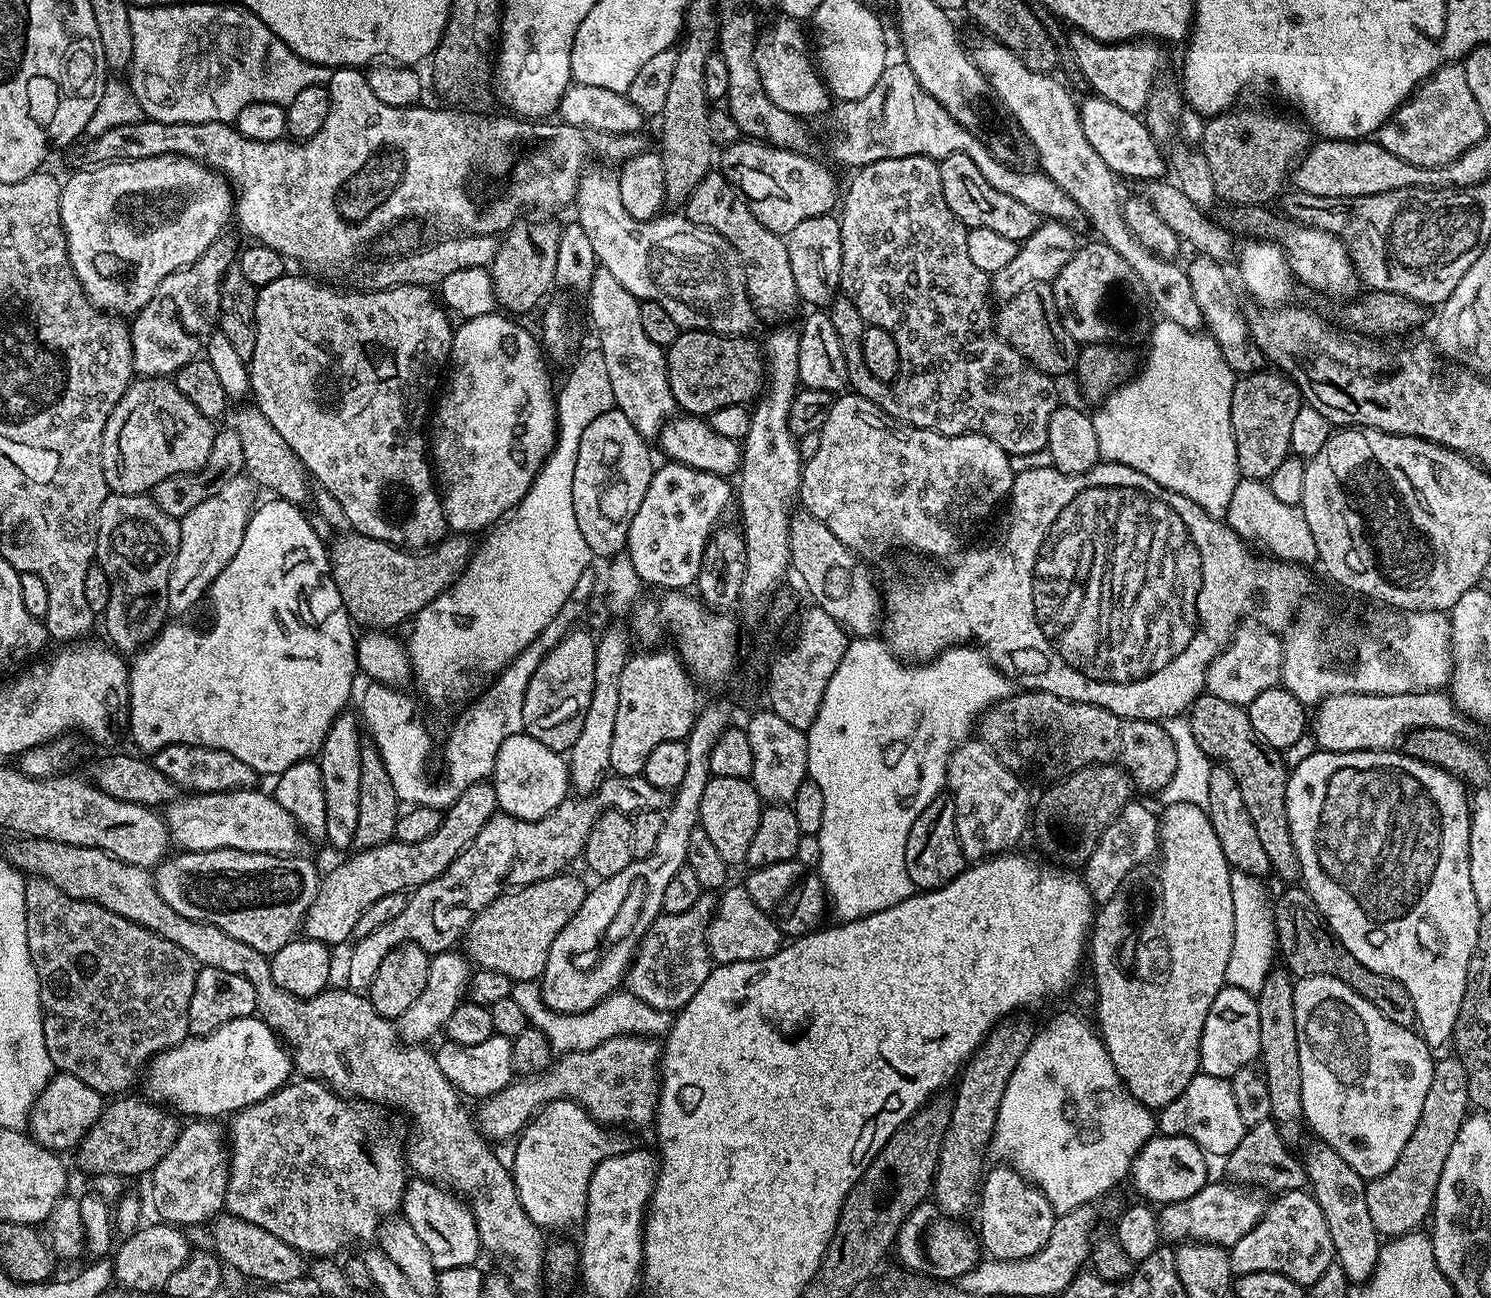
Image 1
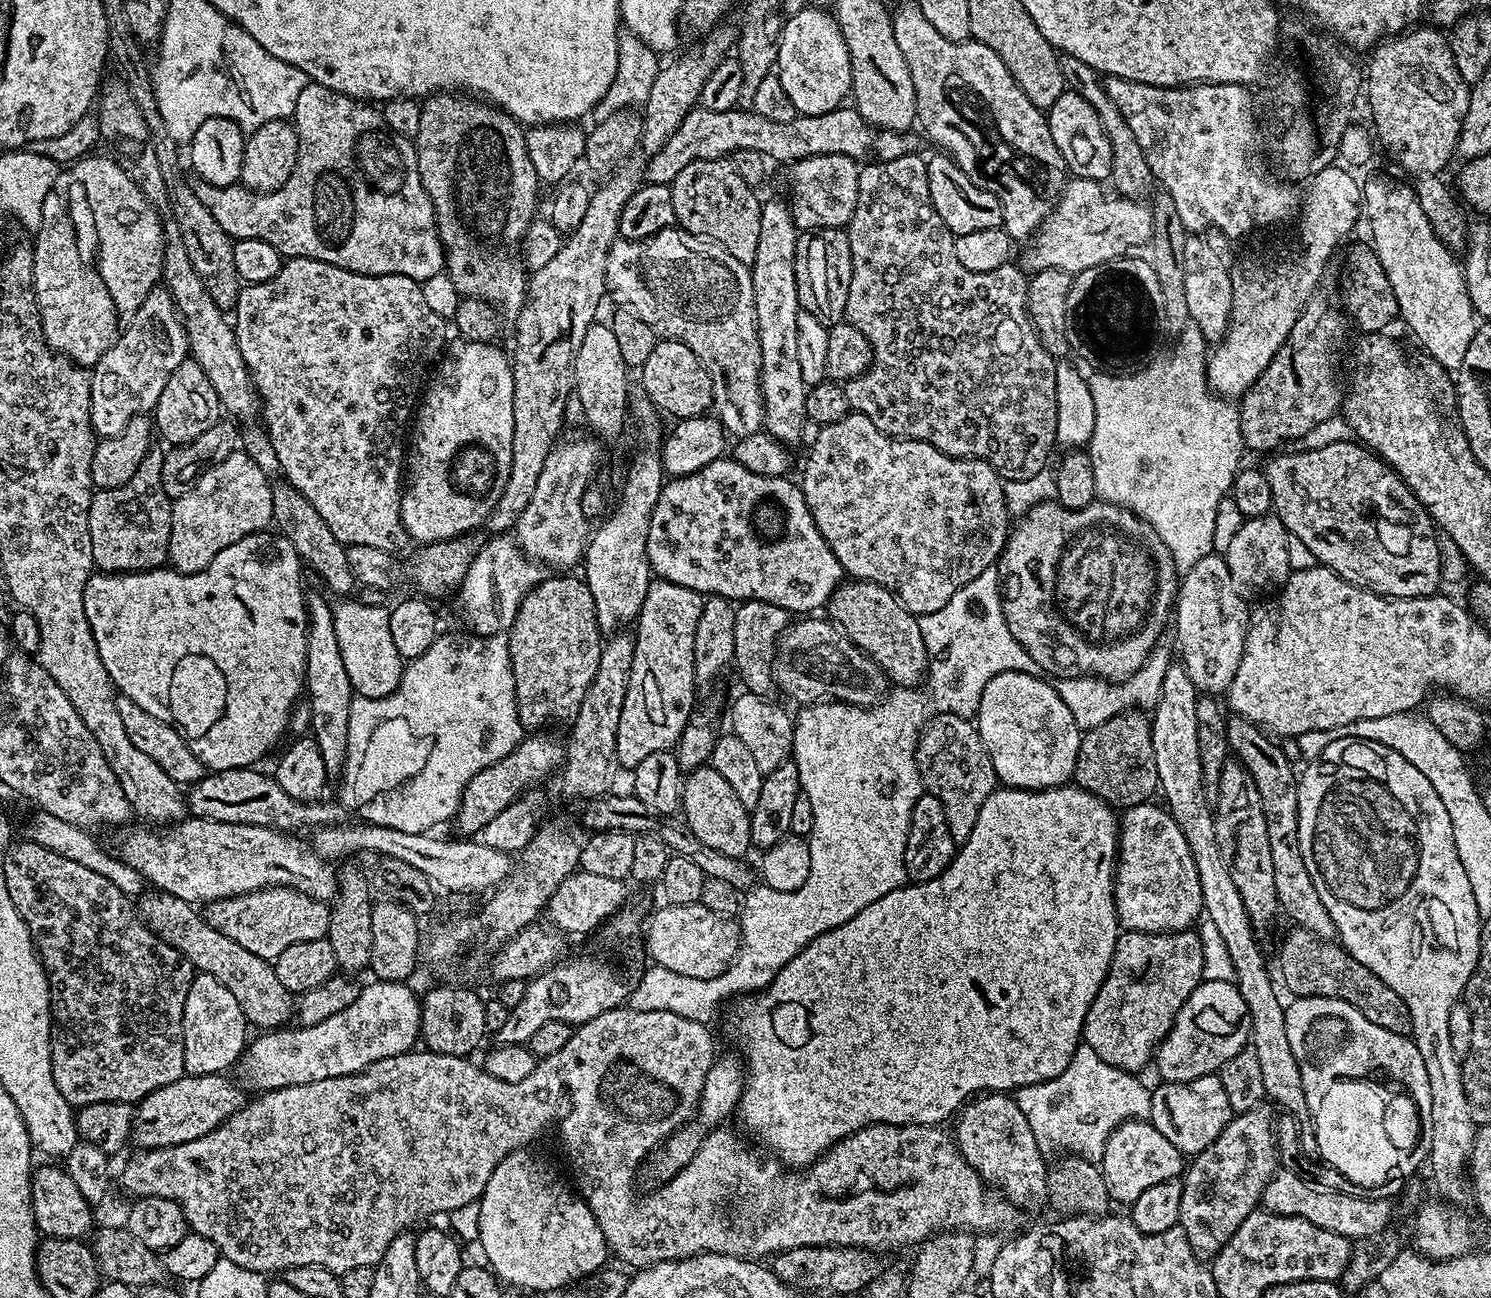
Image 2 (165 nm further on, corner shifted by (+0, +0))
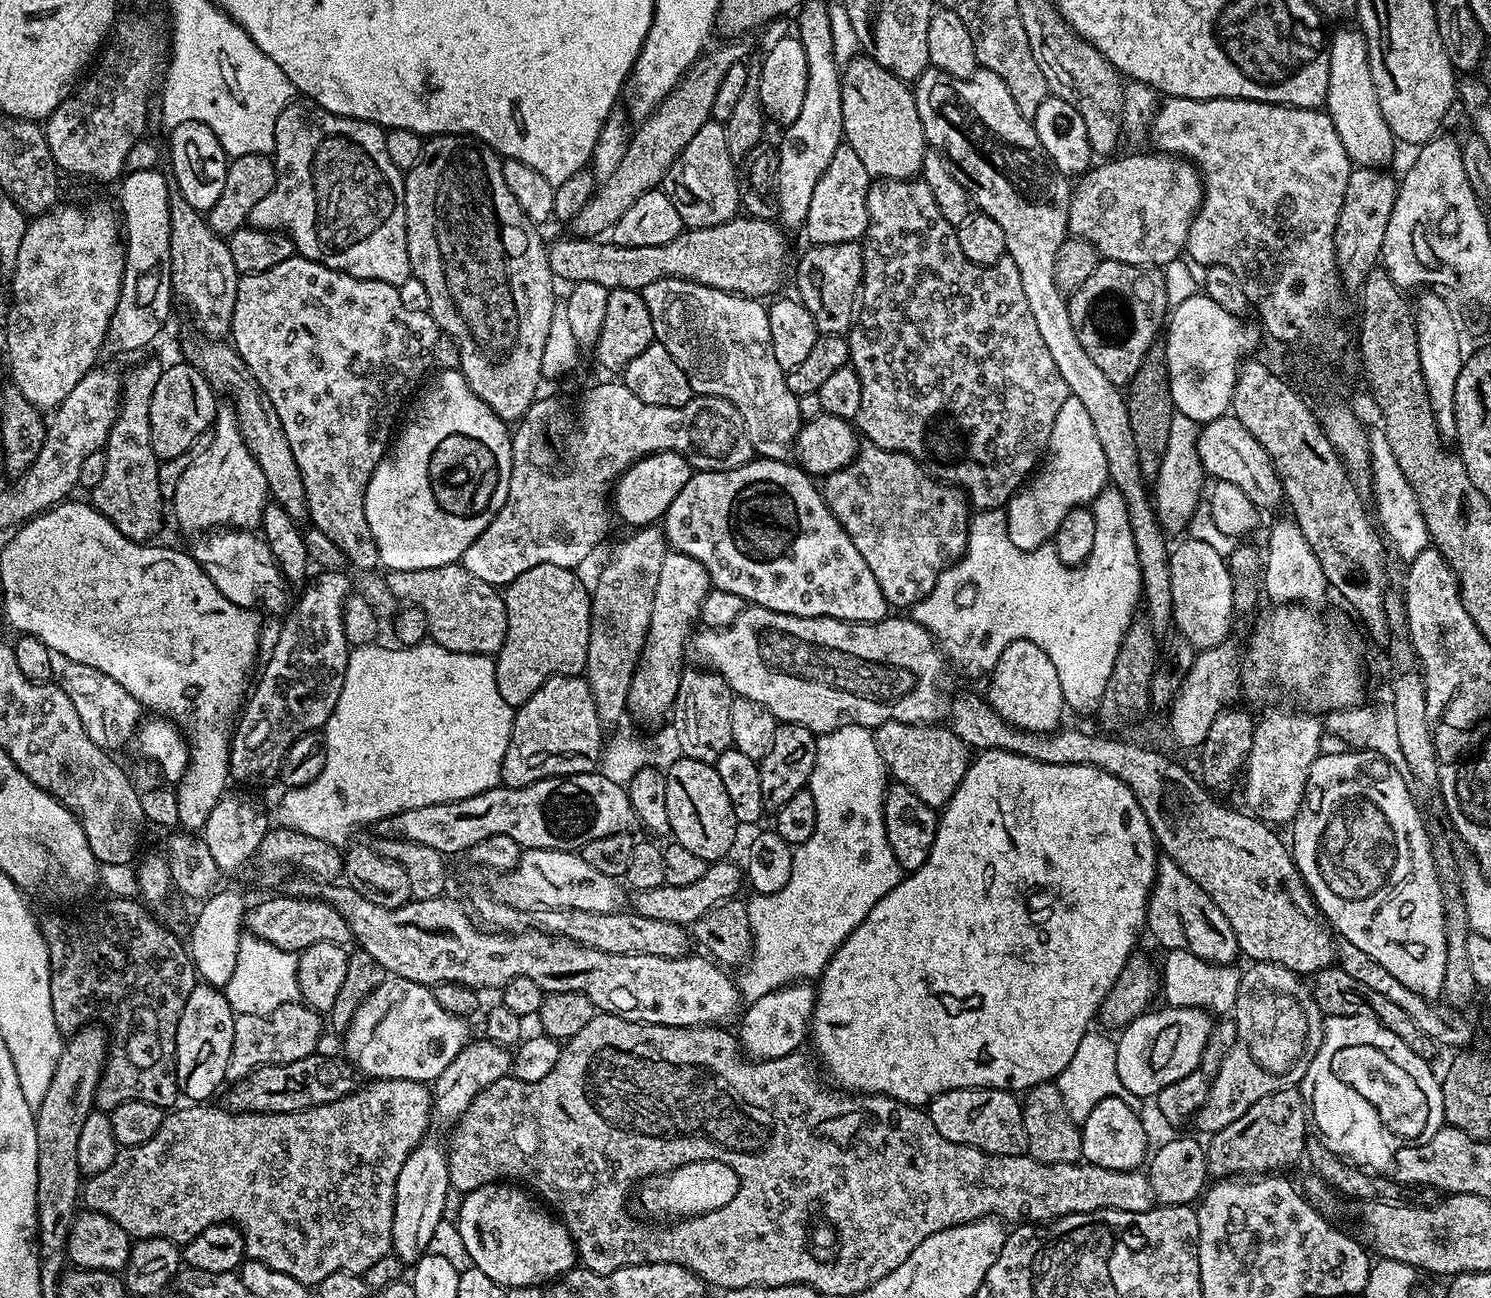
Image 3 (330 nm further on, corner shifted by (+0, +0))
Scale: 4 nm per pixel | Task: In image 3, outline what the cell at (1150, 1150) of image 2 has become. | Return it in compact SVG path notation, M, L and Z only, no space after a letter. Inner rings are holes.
M1107 1096L1090 1110L1090 1114L1082 1121L1081 1154L1087 1163L1102 1166L1106 1170L1139 1169L1149 1155L1148 1132L1140 1121L1141 1113L1128 1105L1121 1096ZM1145 1155L1145 1156L1144 1156ZM1141 1163L1141 1164L1140 1164Z

